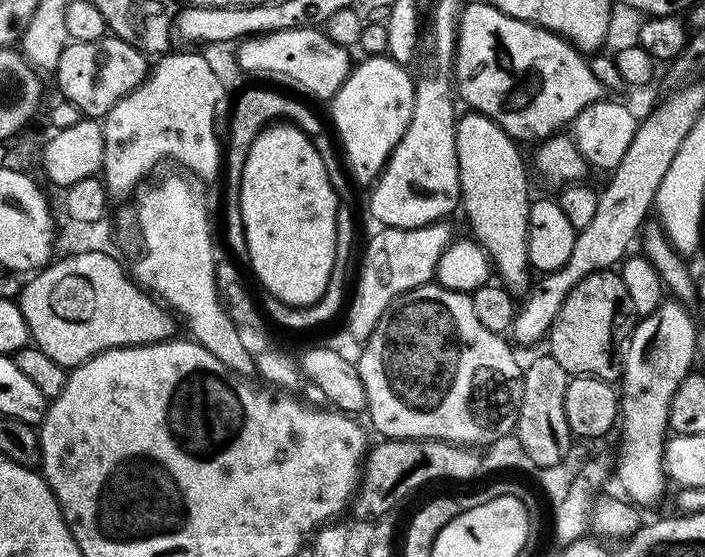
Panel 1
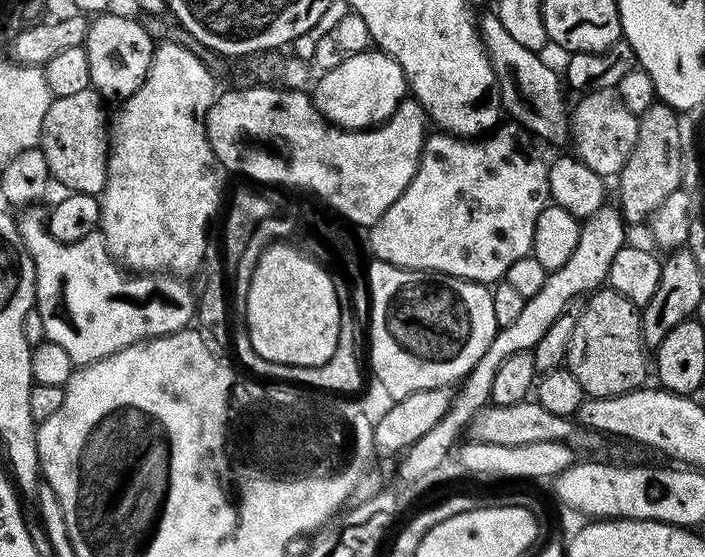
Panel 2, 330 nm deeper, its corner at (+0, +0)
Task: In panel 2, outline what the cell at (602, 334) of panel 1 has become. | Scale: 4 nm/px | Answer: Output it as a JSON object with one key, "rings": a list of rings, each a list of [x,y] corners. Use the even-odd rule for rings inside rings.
{"rings":[[[607,286],[597,288],[584,301],[568,343],[566,367],[578,378],[585,397],[606,398],[645,387],[648,372],[650,376],[650,356],[640,329],[641,309]]]}

